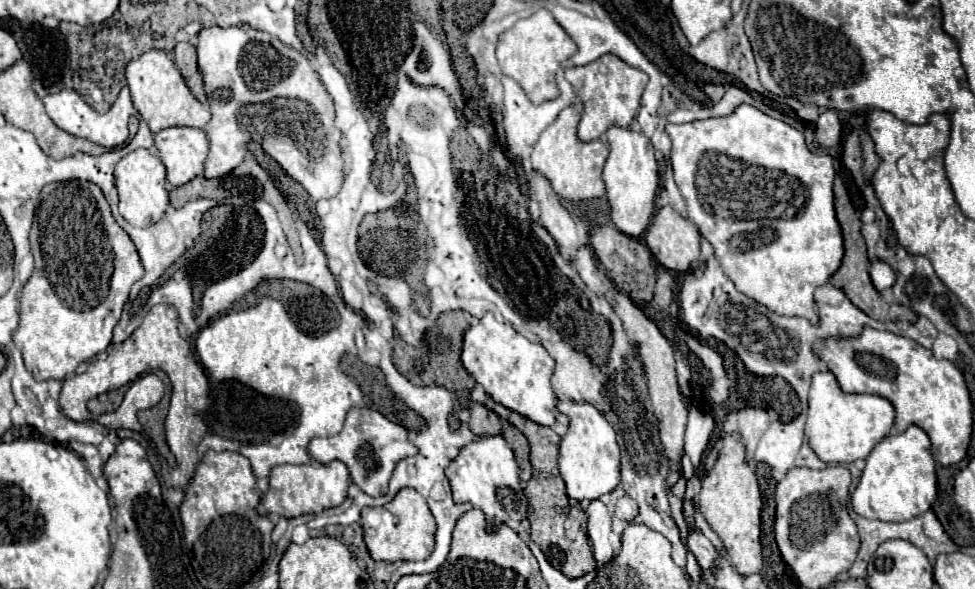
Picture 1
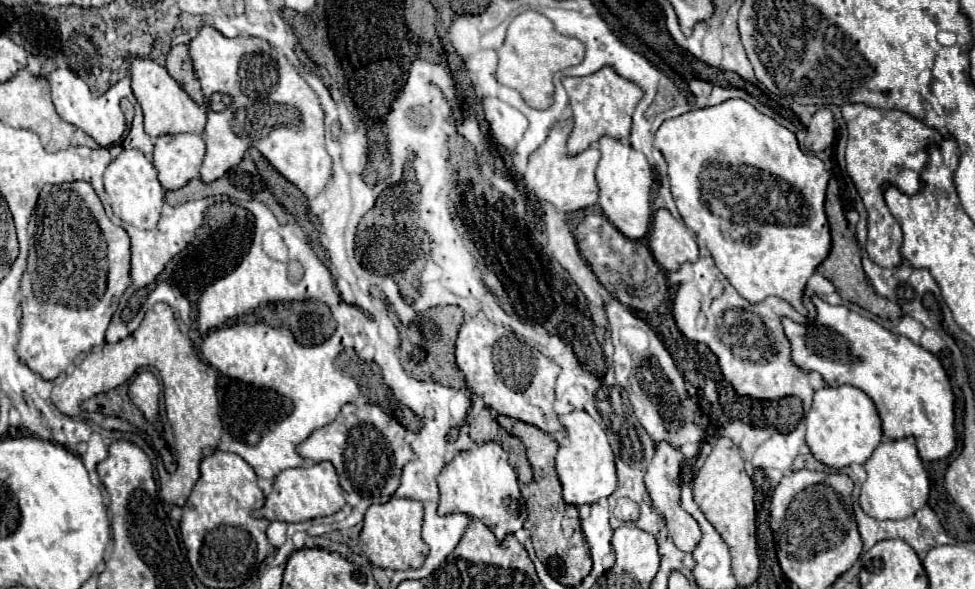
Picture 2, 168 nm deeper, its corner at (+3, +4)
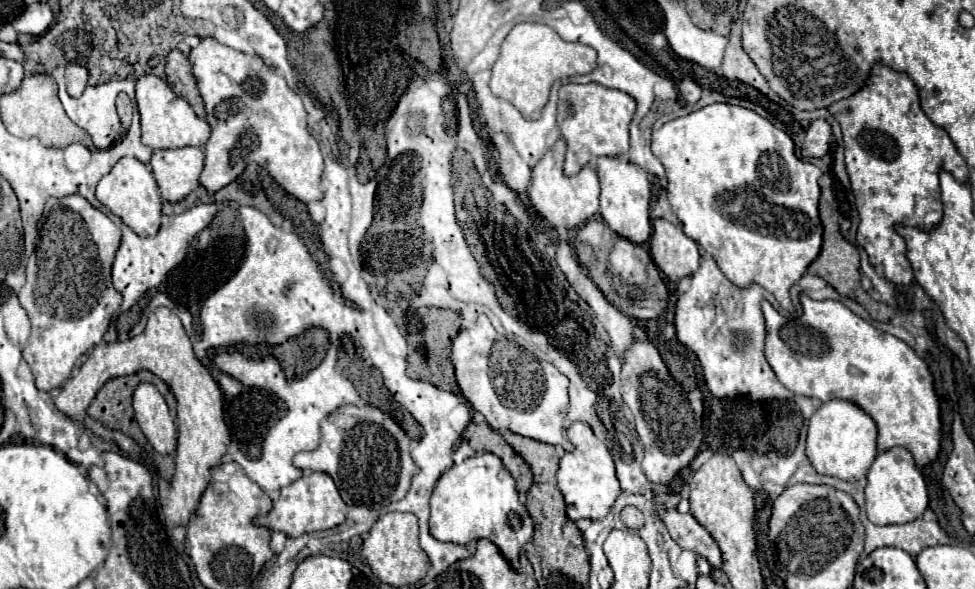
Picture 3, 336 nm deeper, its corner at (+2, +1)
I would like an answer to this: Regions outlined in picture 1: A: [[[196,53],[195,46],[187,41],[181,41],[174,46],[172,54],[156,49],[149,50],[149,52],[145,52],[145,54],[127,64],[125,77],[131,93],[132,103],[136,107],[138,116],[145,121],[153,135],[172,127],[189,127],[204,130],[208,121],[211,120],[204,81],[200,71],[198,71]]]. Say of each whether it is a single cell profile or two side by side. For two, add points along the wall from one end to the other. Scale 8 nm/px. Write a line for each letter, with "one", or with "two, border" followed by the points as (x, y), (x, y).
A: two, border (172, 54), (172, 61), (183, 82), (189, 91), (206, 105)

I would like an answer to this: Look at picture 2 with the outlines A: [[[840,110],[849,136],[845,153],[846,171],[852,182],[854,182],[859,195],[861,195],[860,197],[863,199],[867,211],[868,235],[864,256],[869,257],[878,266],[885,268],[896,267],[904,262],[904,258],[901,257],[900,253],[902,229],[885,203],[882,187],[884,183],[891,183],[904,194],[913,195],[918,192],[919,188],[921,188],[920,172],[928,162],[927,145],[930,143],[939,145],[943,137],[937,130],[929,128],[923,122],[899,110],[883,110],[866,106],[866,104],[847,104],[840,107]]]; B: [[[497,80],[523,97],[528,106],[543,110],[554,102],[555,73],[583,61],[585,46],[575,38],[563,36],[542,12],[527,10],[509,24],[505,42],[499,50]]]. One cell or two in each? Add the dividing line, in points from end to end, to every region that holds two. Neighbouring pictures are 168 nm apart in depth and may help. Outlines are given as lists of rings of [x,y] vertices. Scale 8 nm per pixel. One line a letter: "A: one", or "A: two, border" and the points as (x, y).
A: one
B: one

